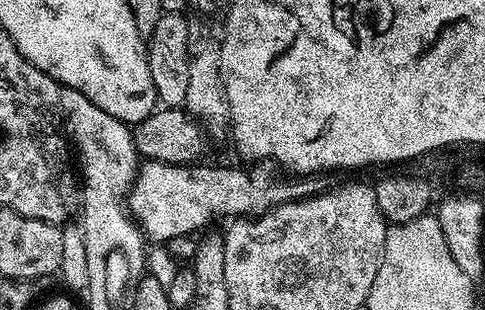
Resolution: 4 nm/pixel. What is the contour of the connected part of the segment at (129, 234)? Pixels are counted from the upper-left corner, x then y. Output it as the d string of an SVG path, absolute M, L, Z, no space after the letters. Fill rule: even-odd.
M62 87L59 110L64 135L75 153L83 181L79 192L79 229L87 250L88 291L131 294L137 281L147 272L147 241L127 207L139 167L130 125L119 118L111 118L111 114L99 110L87 94L79 94L79 90L74 88Z

